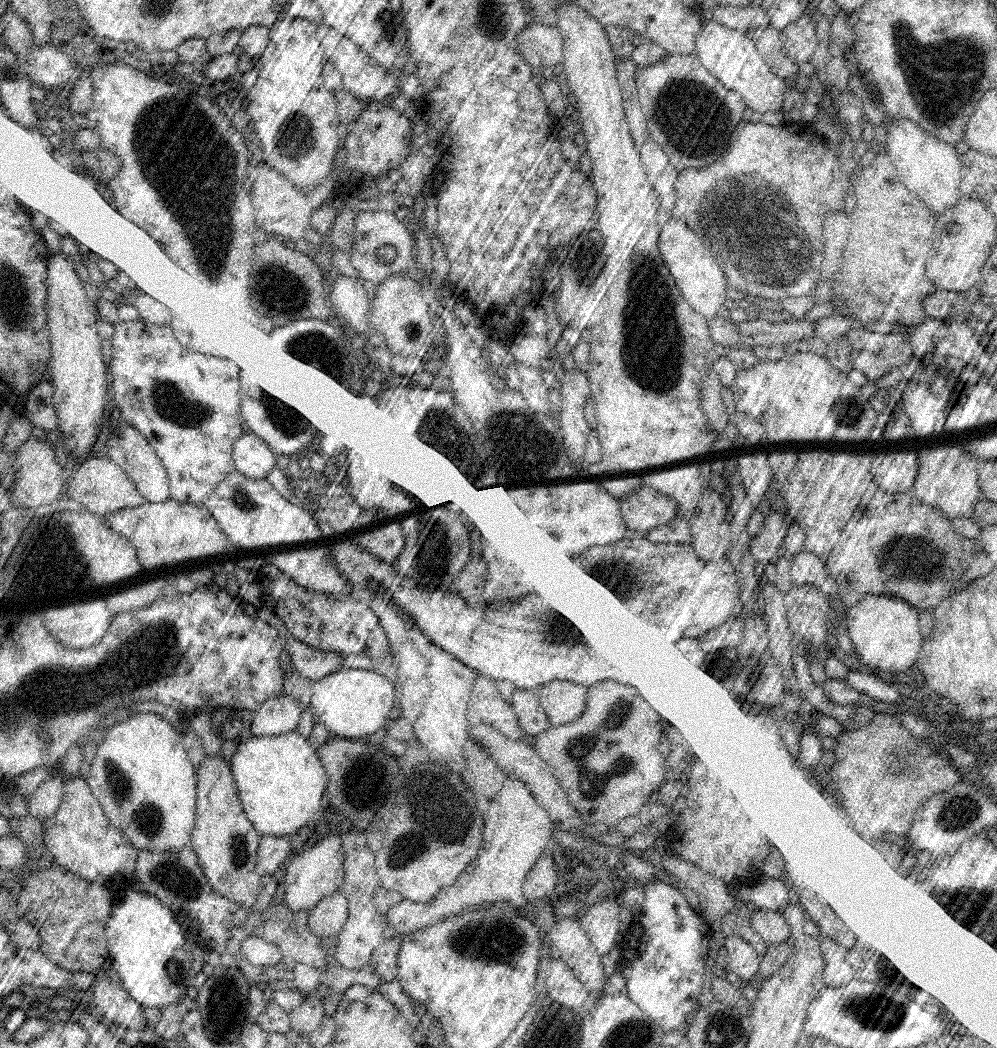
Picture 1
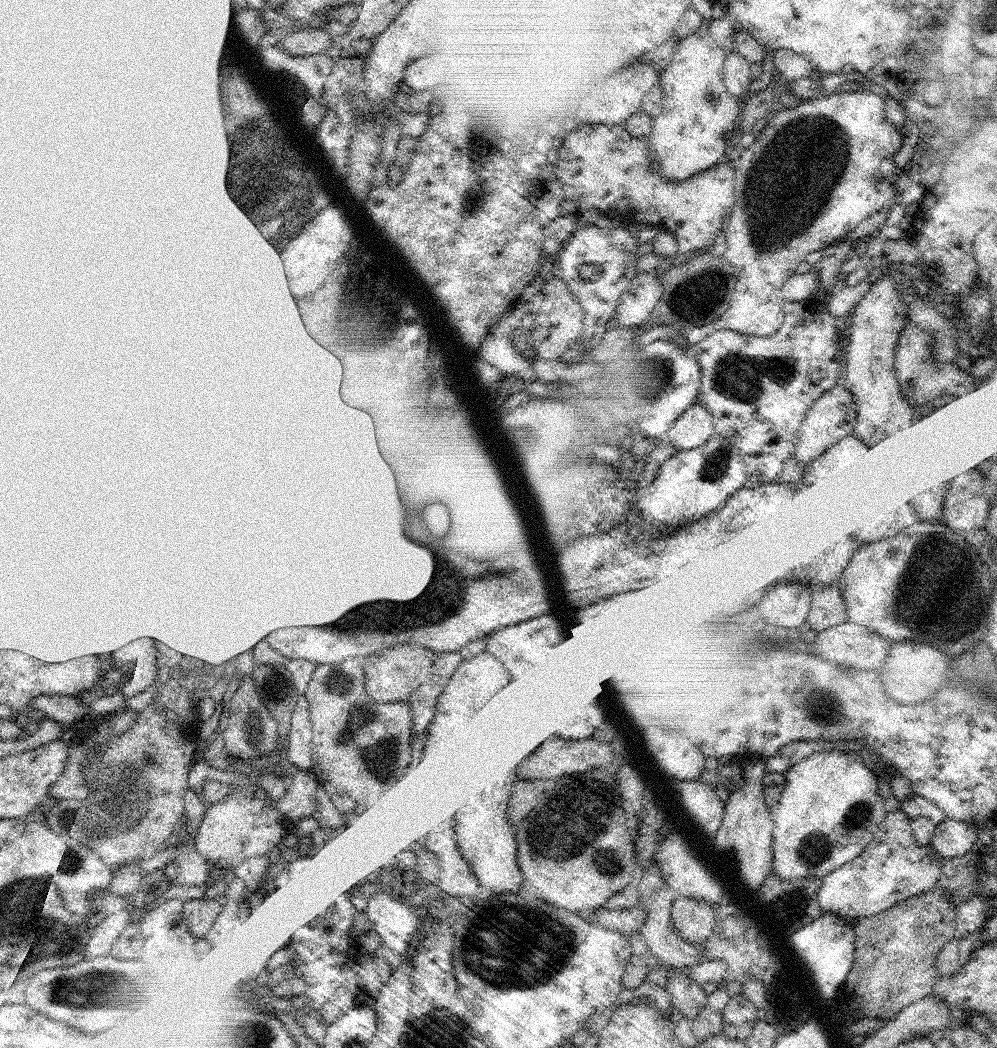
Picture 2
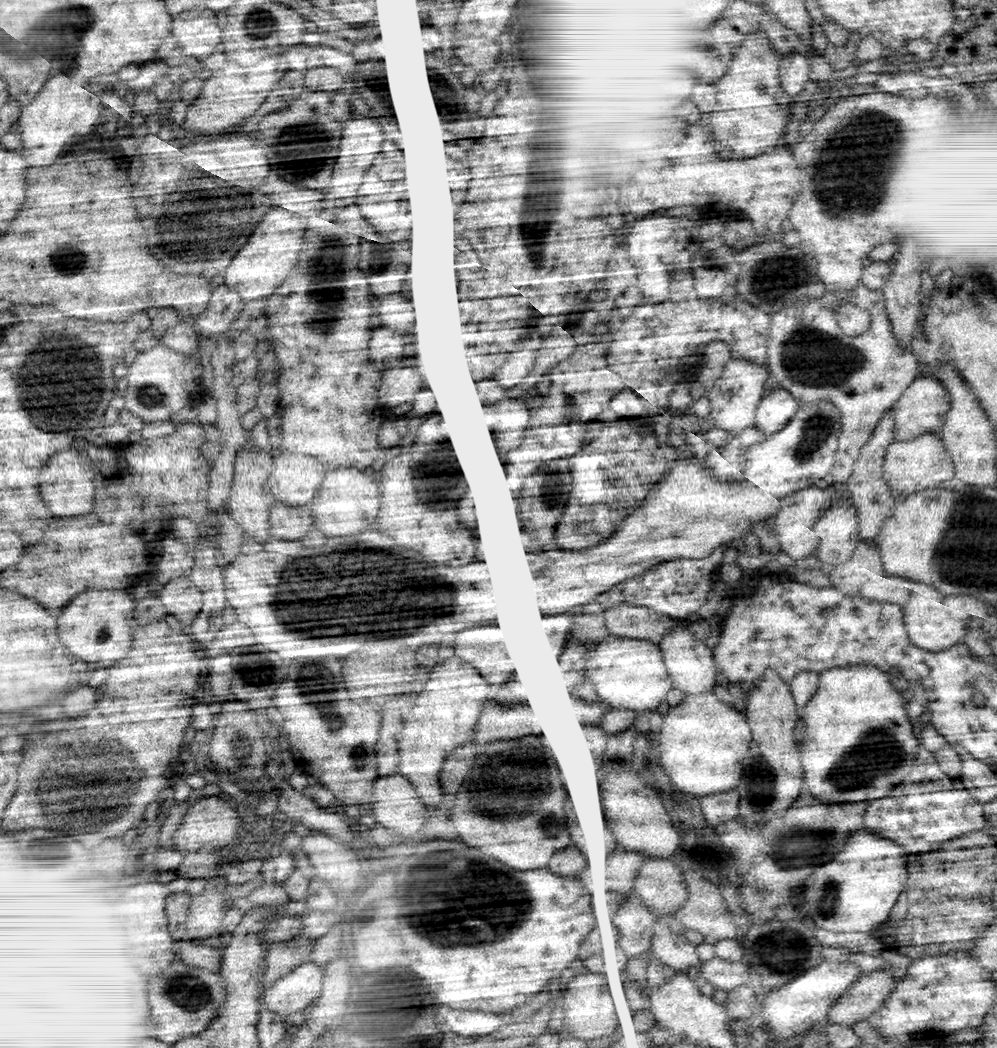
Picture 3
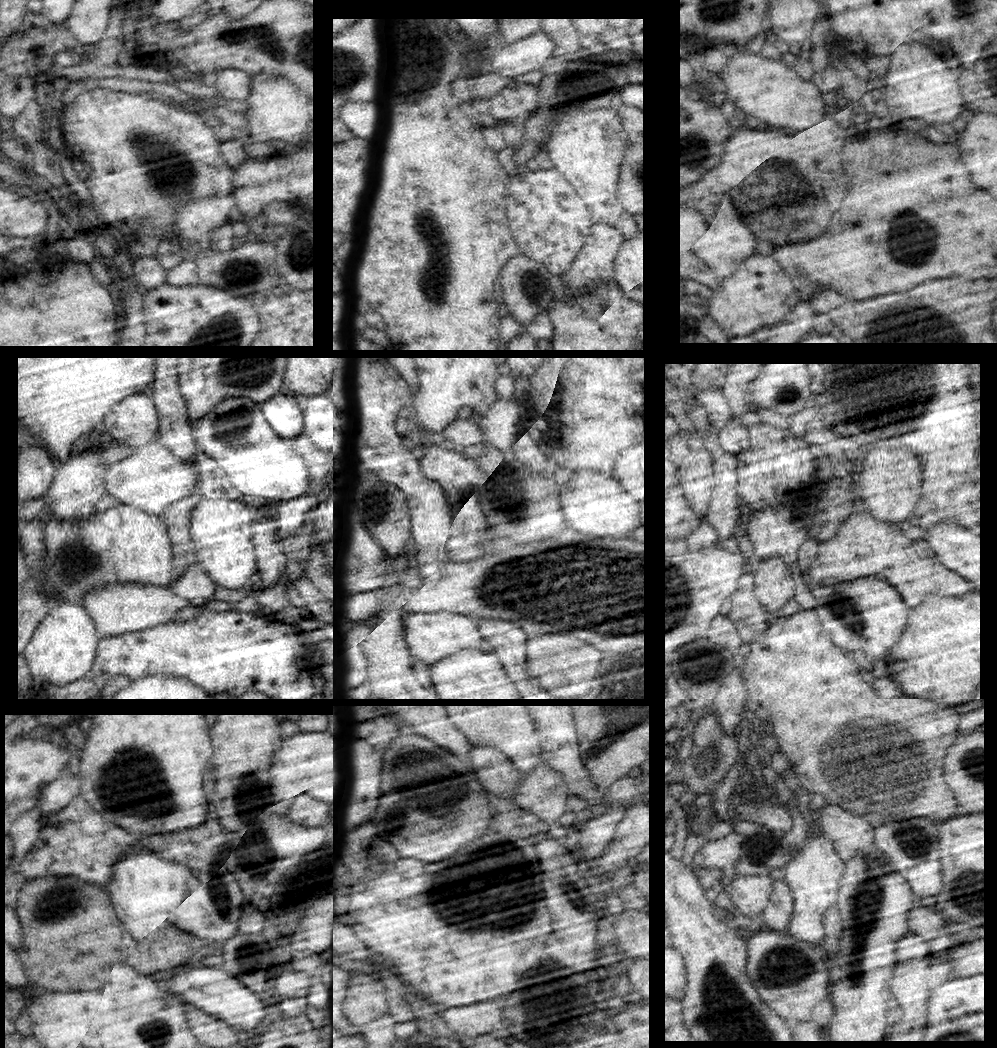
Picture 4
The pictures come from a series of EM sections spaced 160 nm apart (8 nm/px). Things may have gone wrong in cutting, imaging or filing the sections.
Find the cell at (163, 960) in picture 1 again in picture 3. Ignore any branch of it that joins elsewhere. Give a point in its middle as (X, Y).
(852, 895)

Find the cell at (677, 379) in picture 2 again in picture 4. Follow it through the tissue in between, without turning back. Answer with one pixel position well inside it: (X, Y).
(325, 423)

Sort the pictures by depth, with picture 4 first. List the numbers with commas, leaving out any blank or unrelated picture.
4, 3, 2, 1

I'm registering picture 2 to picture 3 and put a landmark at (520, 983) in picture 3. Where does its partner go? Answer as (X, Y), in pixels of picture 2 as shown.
(563, 1020)

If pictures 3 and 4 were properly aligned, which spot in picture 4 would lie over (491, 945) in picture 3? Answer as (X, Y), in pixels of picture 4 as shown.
(461, 945)

